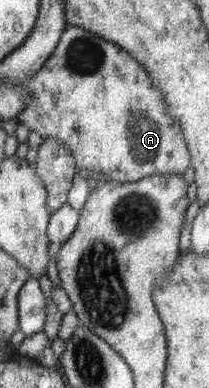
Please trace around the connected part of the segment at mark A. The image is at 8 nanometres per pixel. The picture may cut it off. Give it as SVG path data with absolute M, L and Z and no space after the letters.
M68 26L51 59L25 85L31 101L16 119L43 139L53 138L73 149L79 169L133 183L155 175L182 175L192 165L191 151L177 119L165 102L164 91L153 82L136 58L98 34Z

